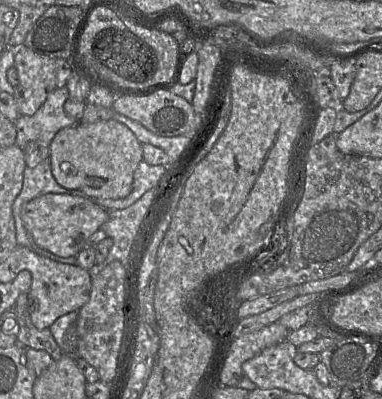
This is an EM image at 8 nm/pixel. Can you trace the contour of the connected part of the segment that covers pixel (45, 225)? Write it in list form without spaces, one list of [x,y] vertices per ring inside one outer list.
[[[48,193],[26,203],[21,218],[37,246],[57,256],[69,258],[77,257],[86,240],[109,219],[109,214],[107,209],[91,198]]]

